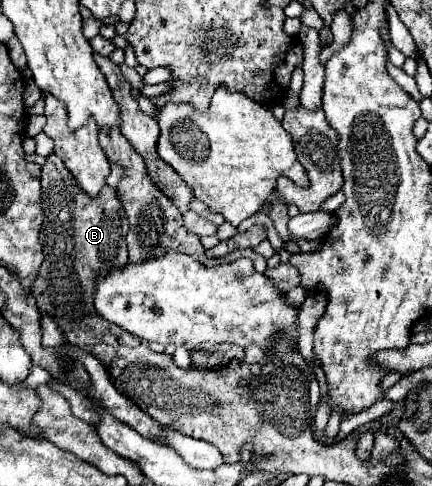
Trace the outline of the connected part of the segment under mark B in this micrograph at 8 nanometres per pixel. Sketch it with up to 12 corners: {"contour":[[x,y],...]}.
{"contour":[[41,168],[37,306],[103,364],[139,338],[101,318],[97,278],[127,264],[125,210]]}

